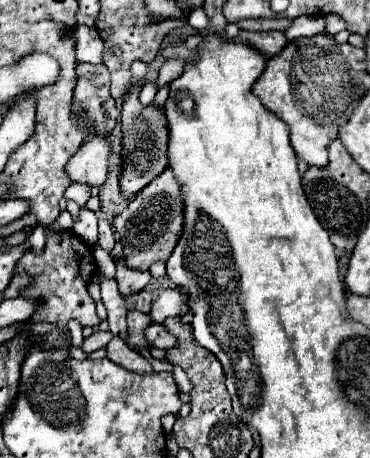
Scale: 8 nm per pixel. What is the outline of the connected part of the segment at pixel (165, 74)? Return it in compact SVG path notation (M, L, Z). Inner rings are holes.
M168 60L165 62L156 79L158 90L167 85L171 80L174 80L174 78L179 77L183 73L184 67L185 62L182 60Z

